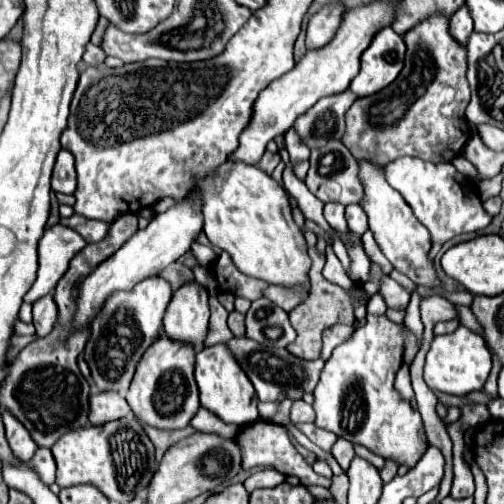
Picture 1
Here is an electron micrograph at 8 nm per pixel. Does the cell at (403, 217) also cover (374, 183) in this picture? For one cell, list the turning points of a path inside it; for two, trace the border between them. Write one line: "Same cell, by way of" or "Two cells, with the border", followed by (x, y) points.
Same cell, by way of (402, 218)

